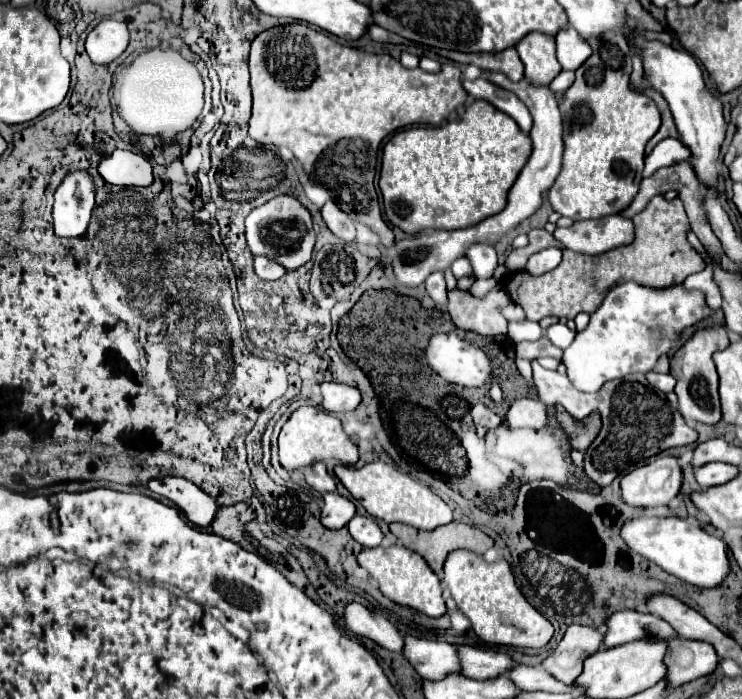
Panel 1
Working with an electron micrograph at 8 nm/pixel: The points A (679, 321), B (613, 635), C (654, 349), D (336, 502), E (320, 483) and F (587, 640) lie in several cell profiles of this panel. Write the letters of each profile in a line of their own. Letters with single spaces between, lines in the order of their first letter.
A C
B
D
E
F

